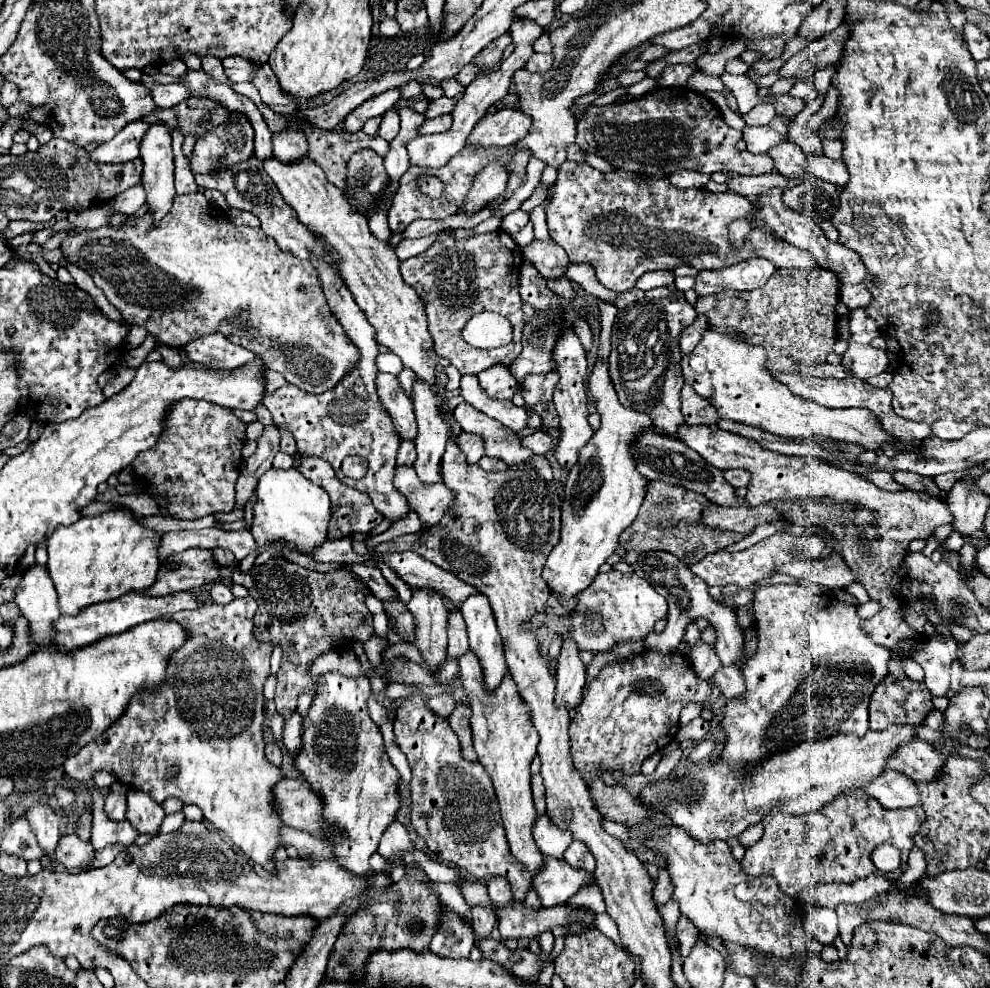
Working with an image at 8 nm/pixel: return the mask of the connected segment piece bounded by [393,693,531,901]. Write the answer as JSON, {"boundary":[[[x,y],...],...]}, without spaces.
{"boundary":[[[411,693],[397,709],[393,723],[395,739],[407,755],[413,771],[411,779],[411,823],[435,853],[439,863],[449,863],[465,869],[475,879],[503,875],[513,891],[515,901],[523,901],[531,887],[529,873],[509,855],[505,831],[501,831],[501,815],[489,773],[481,763],[461,755],[459,739],[447,719],[435,715],[427,707],[427,695]]]}

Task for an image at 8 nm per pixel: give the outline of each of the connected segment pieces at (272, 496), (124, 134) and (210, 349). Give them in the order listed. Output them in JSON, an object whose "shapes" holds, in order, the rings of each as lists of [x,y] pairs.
{"shapes":[[[[269,469],[257,483],[257,503],[253,509],[251,533],[257,539],[259,547],[265,547],[269,543],[287,543],[293,545],[299,553],[313,553],[313,549],[329,539],[327,527],[331,515],[329,495],[325,489],[307,481],[297,469]]],[[[145,121],[129,123],[129,127],[123,127],[123,131],[117,137],[103,143],[89,155],[93,161],[101,161],[101,163],[123,163],[135,159],[139,157],[139,145],[147,131],[149,131],[149,123]]],[[[205,335],[205,339],[195,339],[195,341],[185,345],[185,353],[195,363],[201,363],[201,365],[207,365],[207,367],[215,367],[215,369],[237,369],[237,367],[241,367],[241,365],[245,365],[245,363],[255,359],[255,353],[229,343],[223,335]]]]}

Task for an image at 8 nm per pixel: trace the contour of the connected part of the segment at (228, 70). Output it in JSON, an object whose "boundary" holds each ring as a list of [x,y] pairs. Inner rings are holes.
{"boundary":[[[223,59],[223,69],[229,81],[253,81],[259,67],[247,59]]]}

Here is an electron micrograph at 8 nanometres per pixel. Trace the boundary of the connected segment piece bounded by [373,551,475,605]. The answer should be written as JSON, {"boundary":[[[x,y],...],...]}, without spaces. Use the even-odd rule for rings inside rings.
{"boundary":[[[401,551],[401,553],[385,553],[385,555],[375,555],[375,561],[385,561],[391,569],[397,571],[397,575],[407,583],[415,587],[431,587],[447,595],[453,605],[461,605],[463,599],[467,599],[469,593],[475,593],[471,585],[463,585],[457,581],[453,575],[443,571],[441,567],[429,563],[417,553],[411,551]]]}

